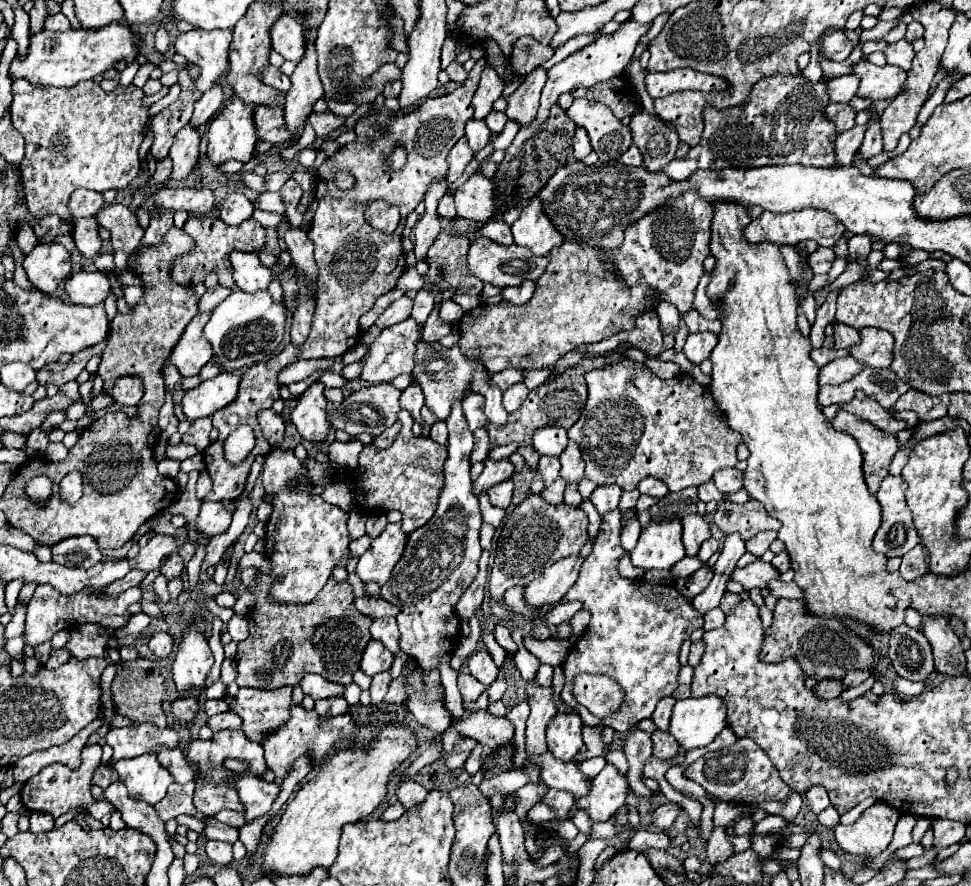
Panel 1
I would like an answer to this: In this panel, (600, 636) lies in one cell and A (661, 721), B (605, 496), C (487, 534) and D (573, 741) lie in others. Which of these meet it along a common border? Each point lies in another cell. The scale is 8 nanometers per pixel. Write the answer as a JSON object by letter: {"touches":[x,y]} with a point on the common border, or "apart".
{"A":{"touches":[657,703]},"B":{"touches":[609,511]},"C":"apart","D":{"touches":[580,717]}}

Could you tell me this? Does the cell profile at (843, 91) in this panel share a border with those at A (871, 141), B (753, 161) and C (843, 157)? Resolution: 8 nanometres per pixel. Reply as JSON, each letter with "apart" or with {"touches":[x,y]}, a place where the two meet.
{"A":"apart","B":{"touches":[826,92]},"C":"apart"}

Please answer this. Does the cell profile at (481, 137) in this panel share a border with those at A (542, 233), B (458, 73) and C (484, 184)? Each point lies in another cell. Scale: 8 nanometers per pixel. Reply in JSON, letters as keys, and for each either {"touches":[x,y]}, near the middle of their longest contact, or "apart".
{"A":"apart","B":"apart","C":"apart"}

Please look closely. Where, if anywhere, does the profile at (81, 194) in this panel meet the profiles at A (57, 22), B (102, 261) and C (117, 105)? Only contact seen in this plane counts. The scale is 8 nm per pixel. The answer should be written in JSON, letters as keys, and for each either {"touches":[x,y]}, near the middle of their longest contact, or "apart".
{"A":"apart","B":"apart","C":{"touches":[73,191]}}

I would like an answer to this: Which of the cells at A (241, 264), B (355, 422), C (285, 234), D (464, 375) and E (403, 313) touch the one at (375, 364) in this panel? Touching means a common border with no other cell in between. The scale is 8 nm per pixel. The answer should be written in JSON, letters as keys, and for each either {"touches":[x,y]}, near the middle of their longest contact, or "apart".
{"A":"apart","B":{"touches":[380,382]},"C":"apart","D":{"touches":[413,356]},"E":{"touches":[396,323]}}

